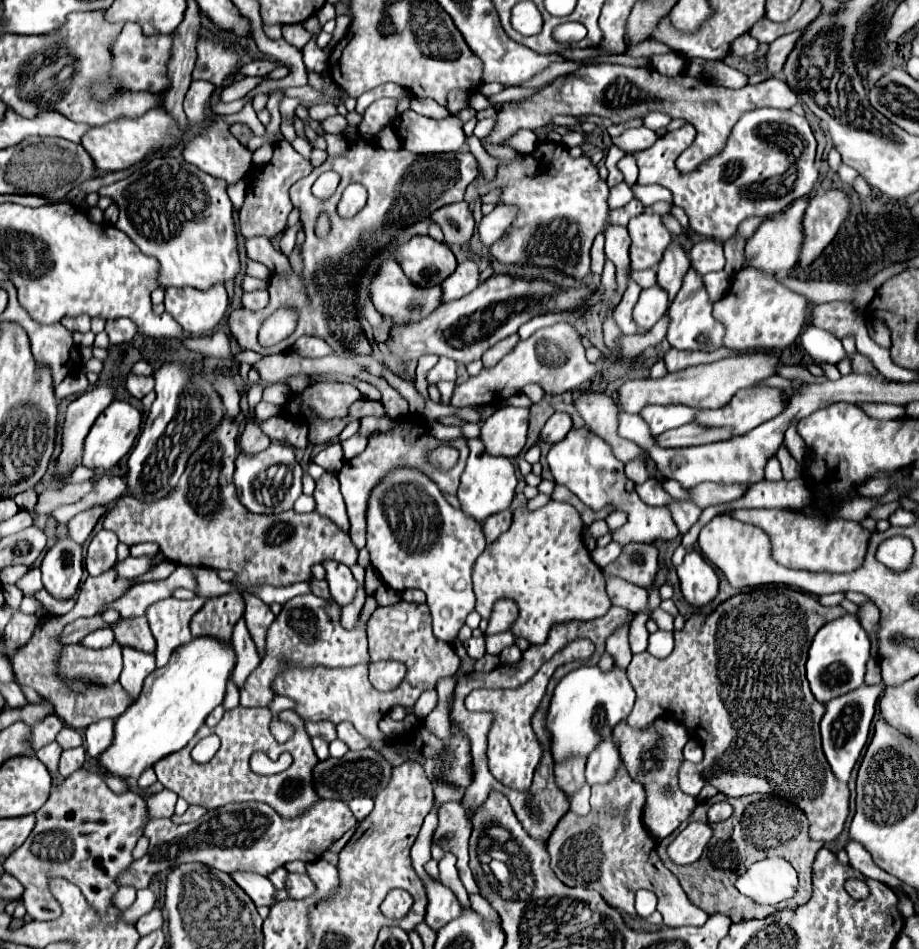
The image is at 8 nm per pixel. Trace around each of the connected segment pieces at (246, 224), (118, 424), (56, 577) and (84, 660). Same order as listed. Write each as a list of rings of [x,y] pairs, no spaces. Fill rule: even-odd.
[[[280,141],[278,147],[274,147],[272,161],[260,169],[260,173],[262,173],[260,179],[256,179],[256,181],[252,181],[252,185],[248,185],[246,203],[240,211],[242,235],[244,237],[266,235],[270,239],[282,234],[286,229],[290,211],[294,207],[290,197],[288,197],[288,191],[298,179],[306,177],[310,171],[312,171],[310,161],[304,159],[300,153],[296,153],[288,141]]]
[[[112,401],[106,407],[106,411],[102,411],[102,415],[96,419],[94,427],[90,429],[90,433],[84,441],[82,465],[92,467],[92,469],[102,469],[102,471],[112,469],[132,449],[132,445],[140,433],[140,425],[142,425],[142,413],[136,407],[132,407],[126,401]]]
[[[70,537],[58,539],[42,559],[42,581],[44,589],[56,599],[70,599],[82,579],[82,545]]]
[[[82,643],[68,645],[62,651],[60,673],[66,679],[82,679],[90,683],[114,683],[122,671],[122,649],[112,643],[106,649],[90,649]]]

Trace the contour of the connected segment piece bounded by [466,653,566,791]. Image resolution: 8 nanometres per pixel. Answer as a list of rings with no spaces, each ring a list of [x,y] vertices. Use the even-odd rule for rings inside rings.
[[[562,653],[554,655],[550,661],[546,661],[540,671],[522,687],[518,689],[474,689],[466,697],[466,707],[470,711],[492,711],[496,713],[496,723],[492,725],[488,733],[488,769],[490,773],[506,787],[516,791],[528,791],[532,783],[532,775],[536,765],[542,759],[542,747],[538,743],[538,737],[532,729],[532,715],[538,709],[538,703],[542,701],[546,693],[546,685],[558,665],[562,665],[566,659]]]

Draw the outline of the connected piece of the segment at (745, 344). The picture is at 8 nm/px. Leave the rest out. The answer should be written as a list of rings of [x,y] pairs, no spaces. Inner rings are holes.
[[[742,267],[734,275],[730,291],[718,303],[714,303],[714,317],[726,325],[724,345],[730,349],[784,349],[792,345],[808,325],[806,307],[806,297],[778,283],[772,273]]]

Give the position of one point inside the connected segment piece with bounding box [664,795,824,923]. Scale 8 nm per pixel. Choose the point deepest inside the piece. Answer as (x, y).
(761, 826)

